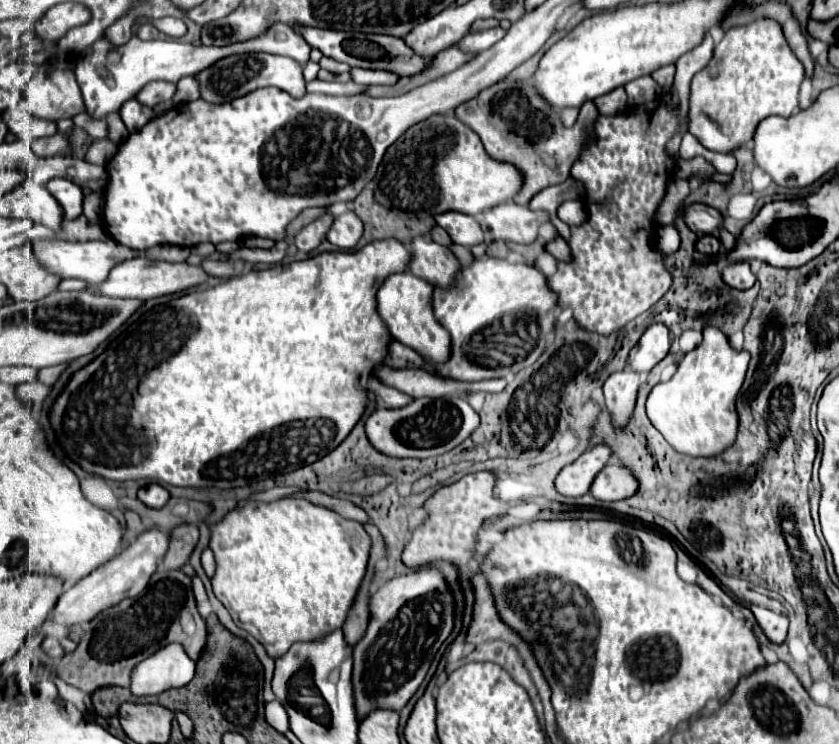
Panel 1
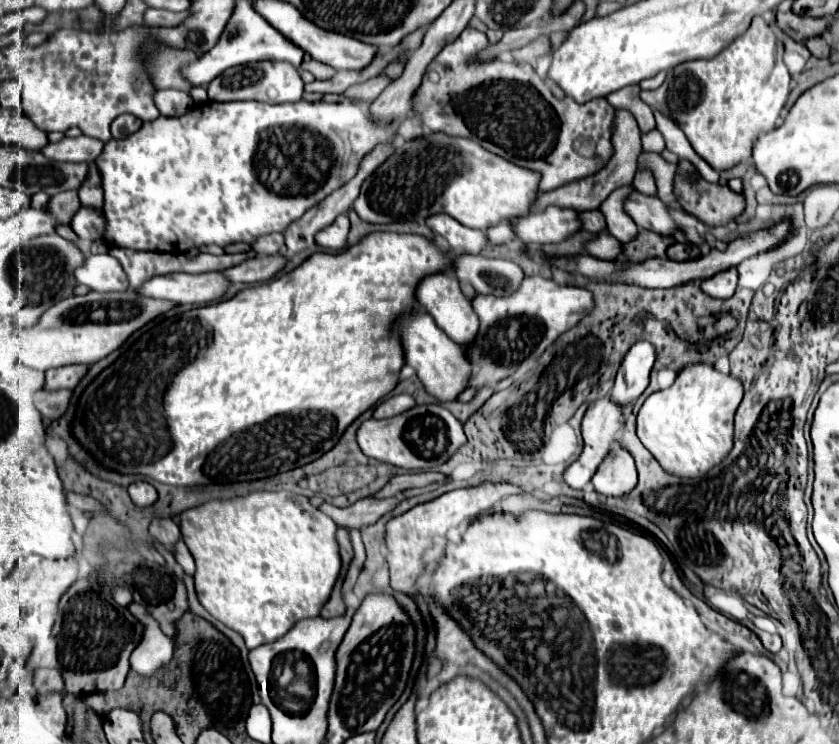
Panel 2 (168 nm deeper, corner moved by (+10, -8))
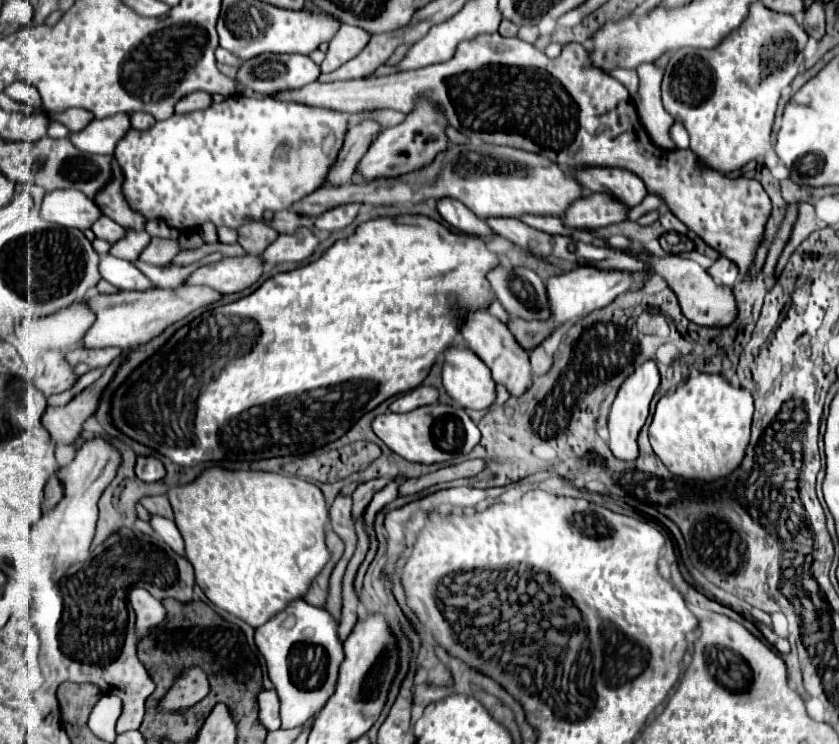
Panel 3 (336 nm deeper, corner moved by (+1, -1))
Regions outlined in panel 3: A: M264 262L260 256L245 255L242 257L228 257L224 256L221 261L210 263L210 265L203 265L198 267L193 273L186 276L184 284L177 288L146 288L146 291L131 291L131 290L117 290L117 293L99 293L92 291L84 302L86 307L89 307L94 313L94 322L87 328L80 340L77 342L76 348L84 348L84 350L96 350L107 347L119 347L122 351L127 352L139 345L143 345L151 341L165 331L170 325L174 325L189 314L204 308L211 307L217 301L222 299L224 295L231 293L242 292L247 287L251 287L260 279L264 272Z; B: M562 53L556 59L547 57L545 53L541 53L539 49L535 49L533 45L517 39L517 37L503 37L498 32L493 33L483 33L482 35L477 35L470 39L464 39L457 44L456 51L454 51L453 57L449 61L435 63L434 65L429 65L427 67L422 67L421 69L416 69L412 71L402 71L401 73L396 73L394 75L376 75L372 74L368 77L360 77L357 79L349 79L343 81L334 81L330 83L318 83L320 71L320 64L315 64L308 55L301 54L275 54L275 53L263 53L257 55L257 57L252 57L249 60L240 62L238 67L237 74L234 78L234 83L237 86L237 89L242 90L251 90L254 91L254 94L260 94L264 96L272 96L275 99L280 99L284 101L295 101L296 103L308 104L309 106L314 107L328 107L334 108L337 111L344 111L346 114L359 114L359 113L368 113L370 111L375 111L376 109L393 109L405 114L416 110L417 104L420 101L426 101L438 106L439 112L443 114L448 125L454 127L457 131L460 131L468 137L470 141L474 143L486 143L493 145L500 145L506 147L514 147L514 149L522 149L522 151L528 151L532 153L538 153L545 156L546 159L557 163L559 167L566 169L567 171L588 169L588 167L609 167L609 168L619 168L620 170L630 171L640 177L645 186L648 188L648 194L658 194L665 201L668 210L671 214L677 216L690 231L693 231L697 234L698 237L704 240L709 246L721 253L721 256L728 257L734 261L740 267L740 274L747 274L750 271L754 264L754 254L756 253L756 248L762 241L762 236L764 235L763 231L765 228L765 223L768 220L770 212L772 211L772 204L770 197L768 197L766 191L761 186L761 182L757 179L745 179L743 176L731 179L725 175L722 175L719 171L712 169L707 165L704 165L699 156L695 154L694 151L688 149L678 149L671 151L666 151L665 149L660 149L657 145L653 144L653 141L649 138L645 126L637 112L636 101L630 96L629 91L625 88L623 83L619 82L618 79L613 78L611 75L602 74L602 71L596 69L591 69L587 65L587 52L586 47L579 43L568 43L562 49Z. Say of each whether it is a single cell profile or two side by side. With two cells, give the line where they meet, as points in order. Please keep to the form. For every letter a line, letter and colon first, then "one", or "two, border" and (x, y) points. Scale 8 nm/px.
A: two, border (183, 284), (206, 285), (221, 296)
B: two, border (317, 81), (310, 82), (299, 89), (289, 89), (273, 97)

